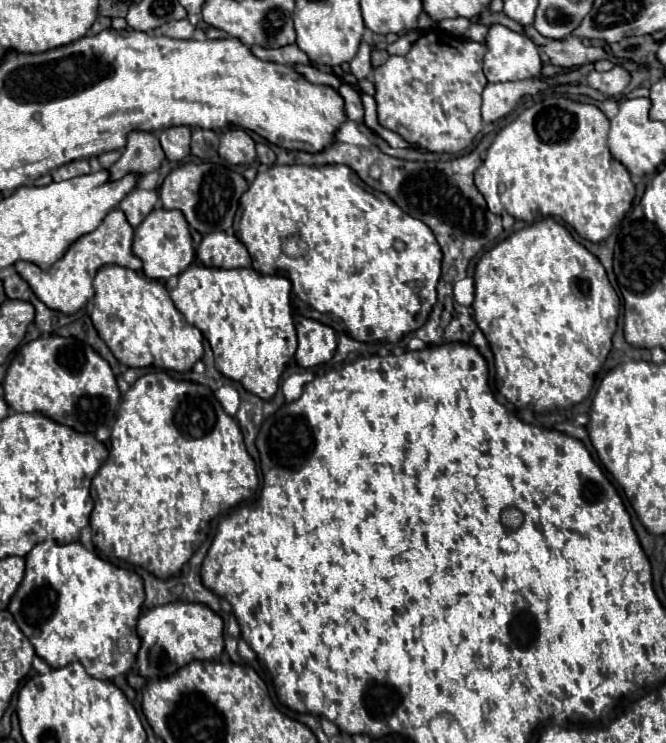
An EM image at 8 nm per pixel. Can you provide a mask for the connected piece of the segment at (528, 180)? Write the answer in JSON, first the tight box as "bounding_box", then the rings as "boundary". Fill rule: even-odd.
{"bounding_box":[474,97,634,243],"boundary":[[[546,97],[520,113],[516,121],[498,131],[484,163],[474,173],[474,183],[496,215],[508,213],[520,221],[562,217],[582,239],[600,243],[622,221],[634,201],[634,183],[628,169],[608,151],[608,119],[596,105],[574,103],[564,97]]]}

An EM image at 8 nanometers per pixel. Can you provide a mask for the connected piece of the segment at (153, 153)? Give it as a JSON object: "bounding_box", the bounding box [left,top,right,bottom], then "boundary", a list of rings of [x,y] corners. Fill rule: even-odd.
{"bounding_box":[108,131,164,181],"boundary":[[[132,131],[128,135],[128,145],[124,147],[122,157],[108,169],[110,181],[118,181],[124,175],[146,175],[160,167],[164,161],[164,151],[158,143],[158,137],[148,131]]]}

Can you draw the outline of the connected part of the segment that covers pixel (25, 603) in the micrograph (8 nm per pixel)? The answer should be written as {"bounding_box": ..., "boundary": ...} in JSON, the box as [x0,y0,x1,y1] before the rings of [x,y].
{"bounding_box":[8,539,144,681],"boundary":[[[50,539],[36,543],[24,559],[26,573],[8,611],[34,645],[36,655],[52,669],[78,661],[90,677],[102,681],[132,669],[140,649],[136,621],[144,603],[142,579],[134,571],[100,559],[82,543],[58,545]]]}

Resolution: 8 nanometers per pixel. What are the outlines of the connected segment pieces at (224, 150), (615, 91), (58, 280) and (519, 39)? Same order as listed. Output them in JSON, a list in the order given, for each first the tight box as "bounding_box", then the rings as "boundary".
[{"bounding_box":[218,129,256,165],"boundary":[[[228,129],[220,137],[218,153],[232,165],[250,165],[256,159],[254,139],[244,129]]]},{"bounding_box":[586,67,630,95],"boundary":[[[614,67],[612,71],[606,73],[598,73],[598,71],[590,71],[586,77],[586,83],[592,89],[598,89],[604,95],[622,95],[626,85],[630,81],[630,75],[624,67]]]},{"bounding_box":[14,209,142,315],"boundary":[[[112,209],[92,233],[78,237],[68,247],[64,257],[60,257],[48,271],[38,269],[34,263],[22,263],[22,261],[18,261],[14,267],[16,267],[18,275],[30,285],[30,289],[36,293],[36,297],[46,307],[72,315],[92,299],[92,295],[94,295],[92,281],[94,281],[96,271],[102,265],[120,265],[120,267],[126,267],[132,271],[142,269],[140,259],[132,255],[132,227],[128,225],[128,221],[120,209]]]},{"bounding_box":[484,25,542,83],"boundary":[[[492,25],[484,39],[488,53],[484,55],[484,75],[490,83],[532,79],[540,73],[542,61],[538,47],[520,33],[504,25]]]}]

